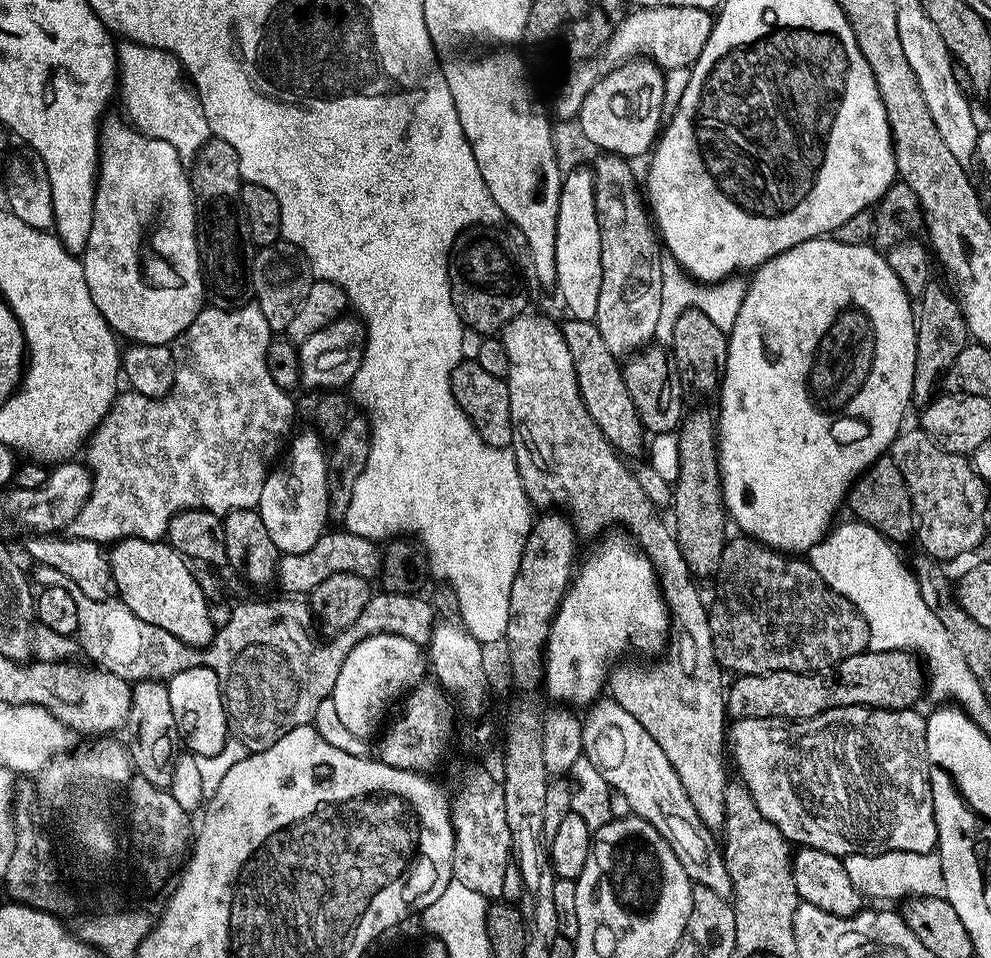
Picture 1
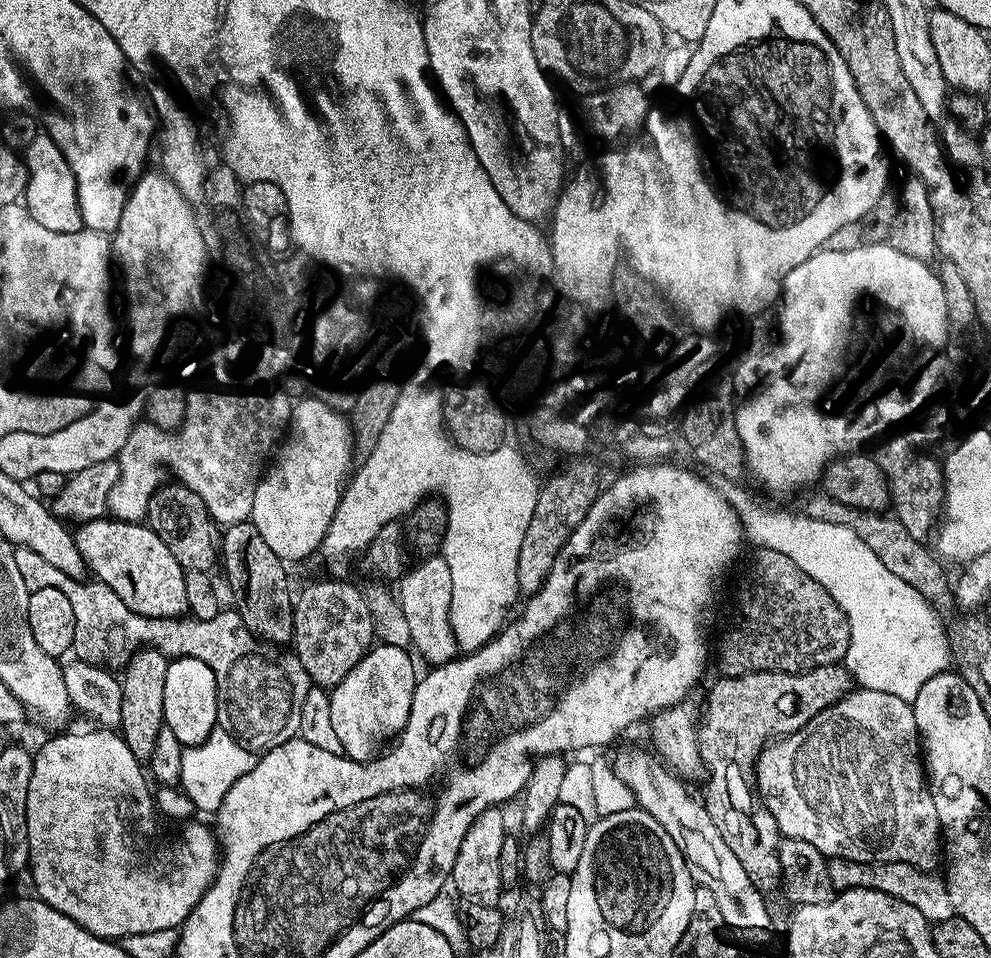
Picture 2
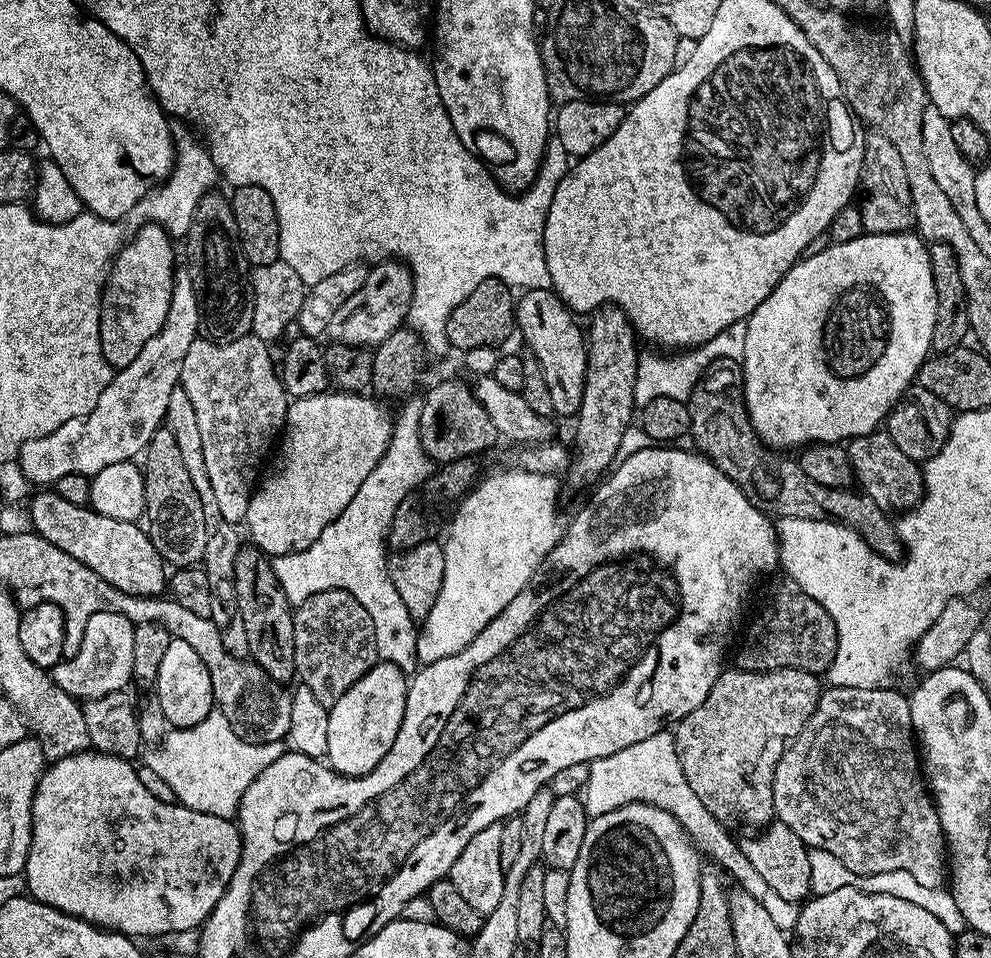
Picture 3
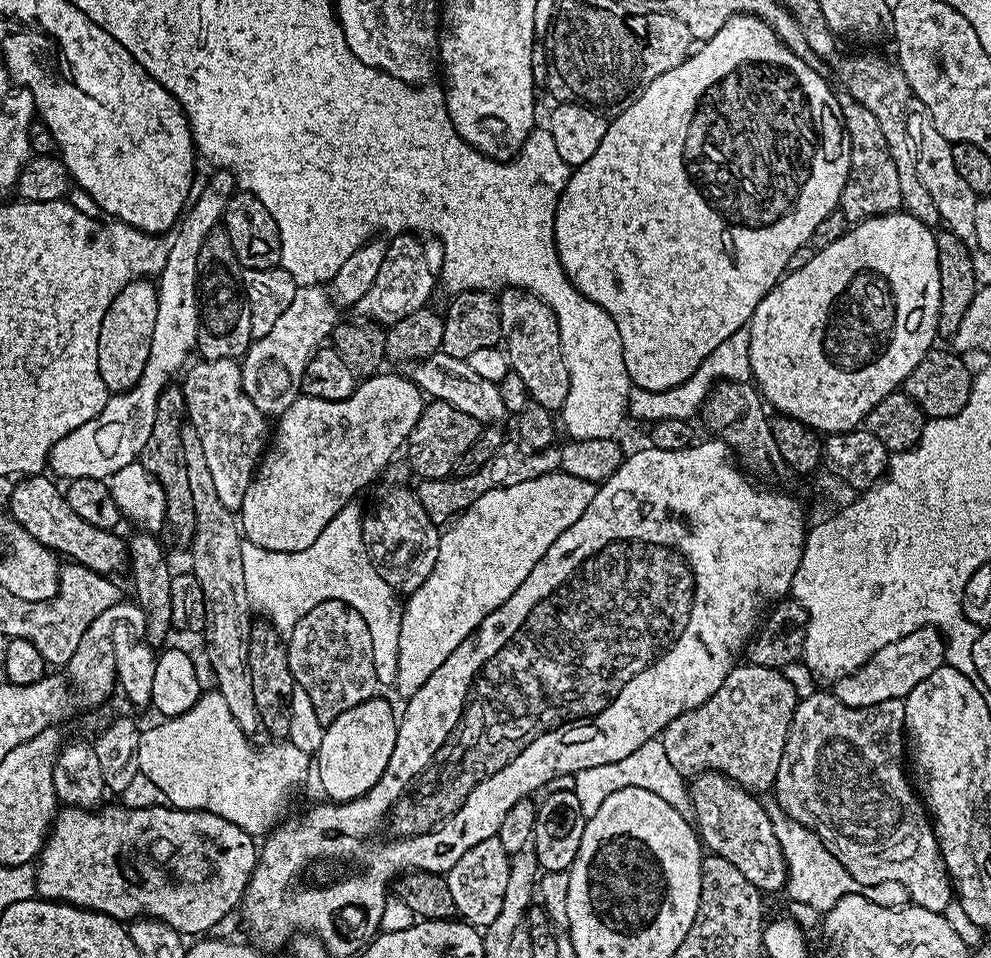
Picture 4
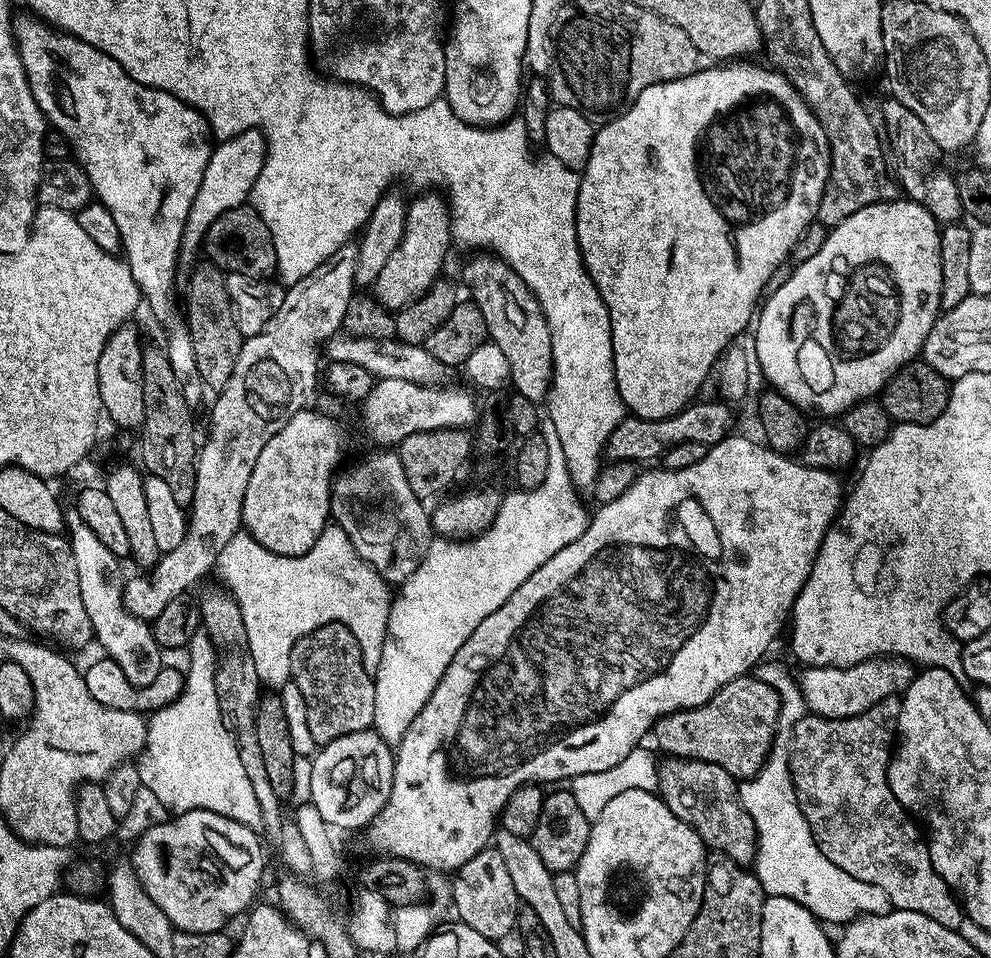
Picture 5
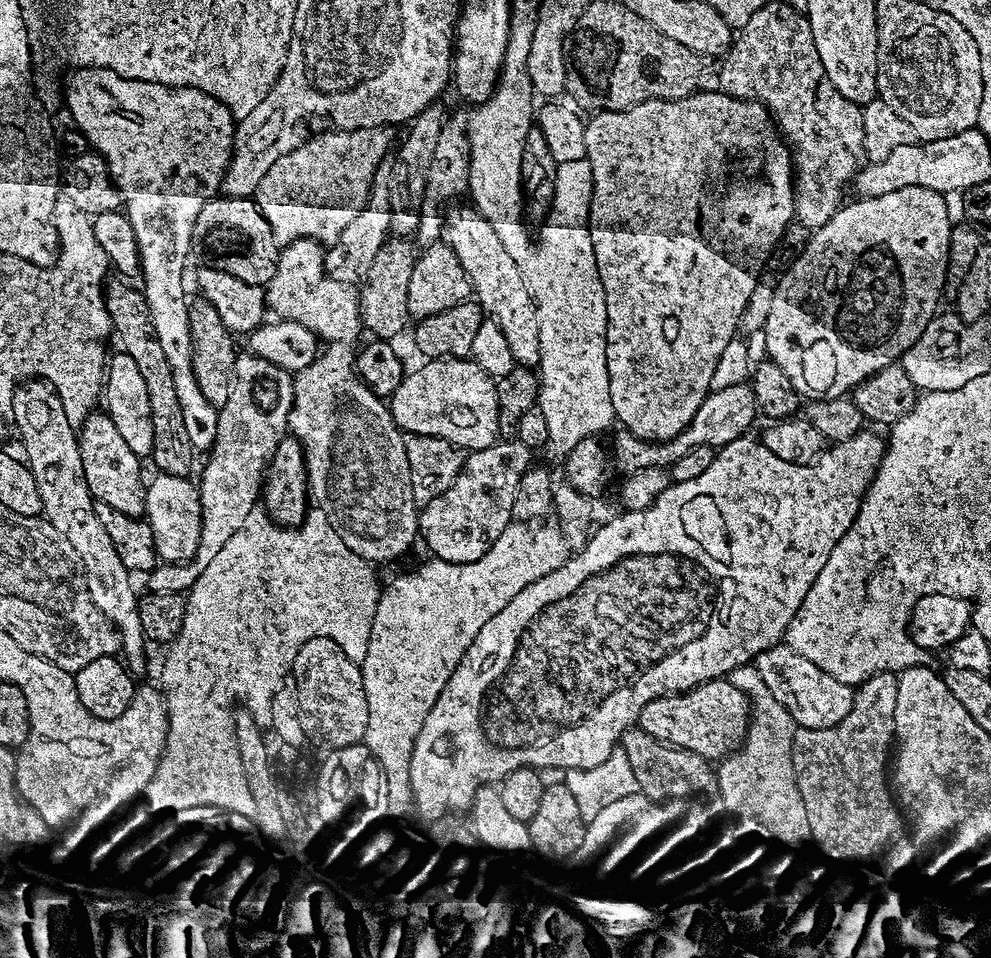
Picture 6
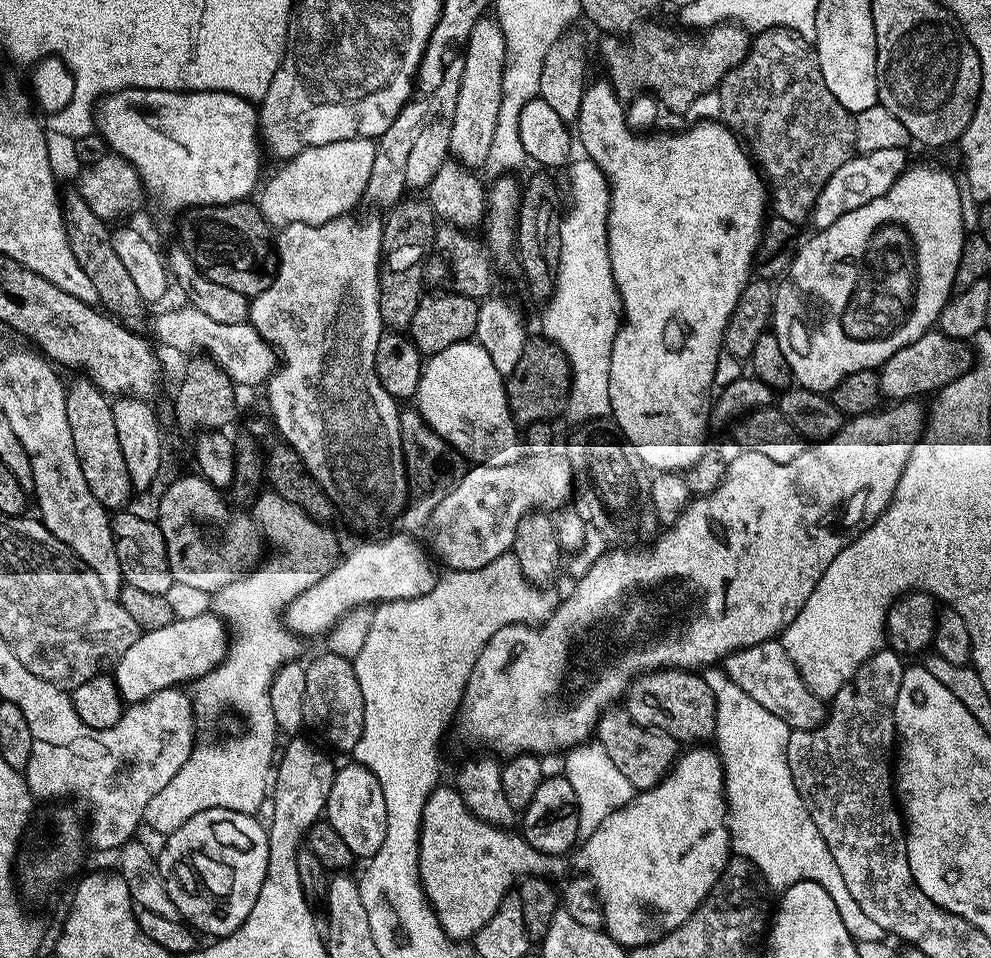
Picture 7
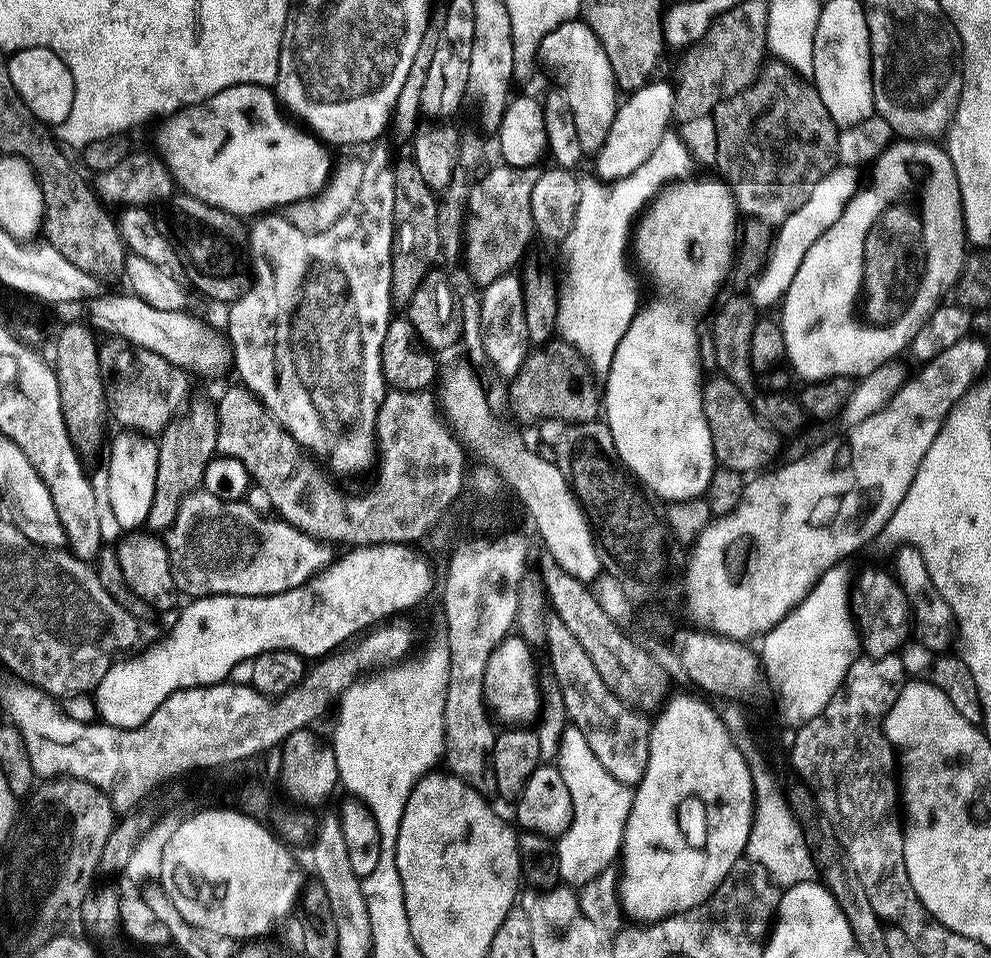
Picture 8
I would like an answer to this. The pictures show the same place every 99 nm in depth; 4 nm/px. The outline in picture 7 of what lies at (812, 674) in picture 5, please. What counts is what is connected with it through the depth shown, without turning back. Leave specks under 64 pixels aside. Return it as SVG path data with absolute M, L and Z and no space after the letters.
M779 639L740 648L724 658L722 667L732 681L766 710L786 722L791 731L816 729L827 719L827 707L823 699L806 686L800 677L800 671L785 654L783 643Z

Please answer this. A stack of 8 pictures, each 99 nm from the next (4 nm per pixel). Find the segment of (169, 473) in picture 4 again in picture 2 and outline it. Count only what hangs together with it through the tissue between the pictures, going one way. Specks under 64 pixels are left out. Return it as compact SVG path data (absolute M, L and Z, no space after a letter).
M162 483L149 498L146 523L154 530L154 534L158 534L158 538L162 538L166 550L174 554L178 566L182 566L185 573L211 573L215 564L217 567L220 555L218 525L208 512L206 502L202 502L202 498L198 498L198 494L194 494L194 490L190 490L185 484Z

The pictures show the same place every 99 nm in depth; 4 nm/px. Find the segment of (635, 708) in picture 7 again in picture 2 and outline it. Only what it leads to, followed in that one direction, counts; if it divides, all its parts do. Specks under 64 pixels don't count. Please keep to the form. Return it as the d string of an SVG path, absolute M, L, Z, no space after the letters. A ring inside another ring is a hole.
M840 664L809 672L755 672L721 681L709 690L708 705L698 720L698 746L706 773L702 803L731 853L742 862L750 882L760 892L771 894L780 888L782 835L757 789L756 759L770 738L798 731L822 710L844 699L853 691L854 681ZM724 720L729 720L728 740L724 740Z

